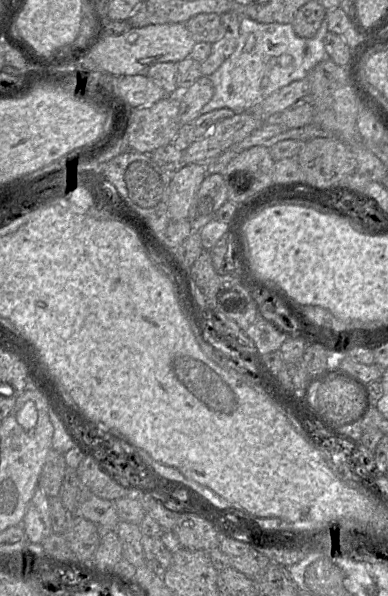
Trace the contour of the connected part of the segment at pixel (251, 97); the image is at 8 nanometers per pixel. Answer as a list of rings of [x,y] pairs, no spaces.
[[[241,17],[237,46],[221,66],[208,76],[214,94],[200,114],[220,108],[229,108],[234,112],[251,110],[279,89],[306,79],[317,64],[329,59],[324,46],[328,32],[327,19],[313,38],[302,38],[296,34],[292,24],[261,23],[249,17]]]

